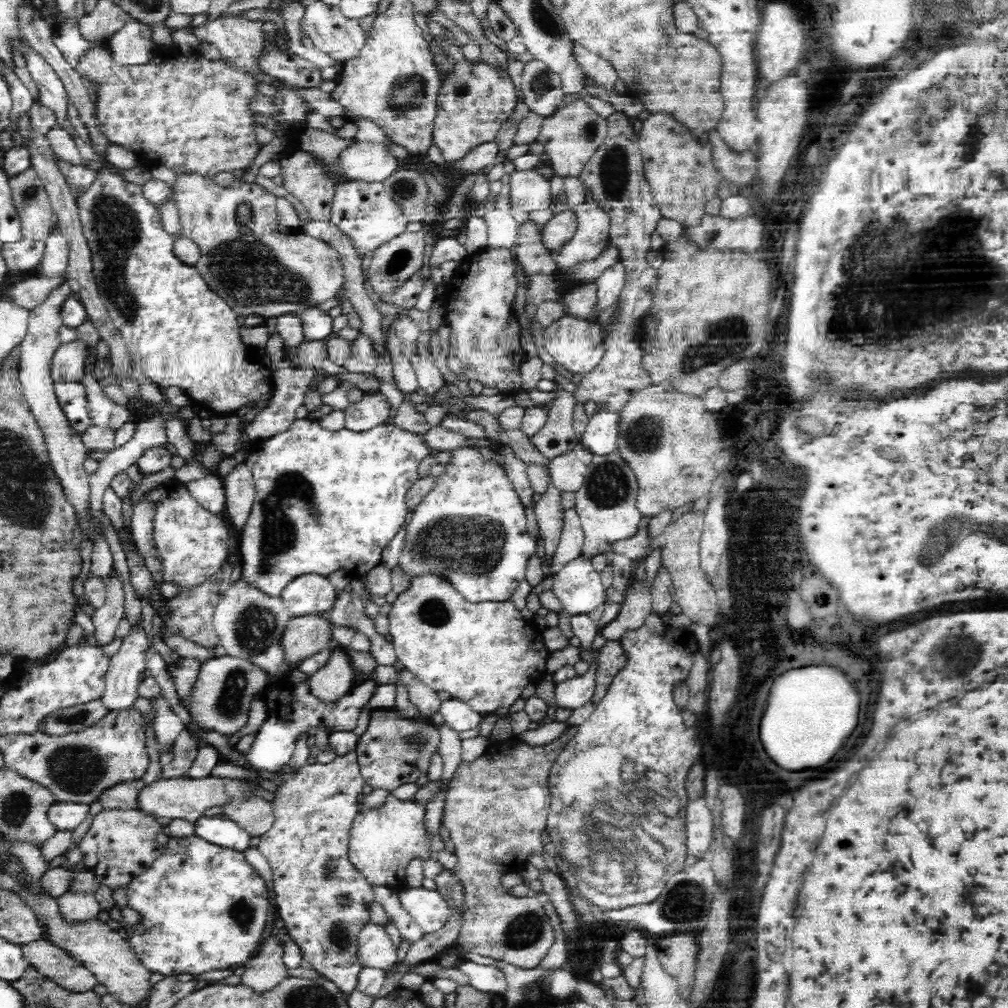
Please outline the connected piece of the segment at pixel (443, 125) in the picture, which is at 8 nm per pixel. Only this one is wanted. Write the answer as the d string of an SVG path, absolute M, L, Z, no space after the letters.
M432 40L430 49L434 51L436 67L443 78L432 139L440 148L447 165L451 166L466 158L471 148L495 140L500 127L516 106L516 90L508 72L490 68L481 59L468 63L456 43Z

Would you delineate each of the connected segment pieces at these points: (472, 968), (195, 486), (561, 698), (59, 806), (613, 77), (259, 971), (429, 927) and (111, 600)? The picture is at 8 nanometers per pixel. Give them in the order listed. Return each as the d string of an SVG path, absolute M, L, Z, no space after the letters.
M463 959L456 968L467 974L470 985L479 991L488 991L500 995L506 992L506 973L498 966L482 965Z
M206 473L189 481L182 485L202 508L215 515L225 510L225 489L221 477Z
M590 667L584 676L576 676L554 684L555 707L577 710L592 700L595 694L595 667Z
M54 802L46 811L50 825L57 832L72 833L88 817L89 805L74 802Z
M574 44L574 57L584 69L586 76L594 82L596 86L604 87L604 90L612 90L615 88L615 82L618 80L616 69L598 53L586 50L580 44Z
M271 933L262 942L256 956L244 965L245 972L241 975L242 984L251 986L258 993L276 986L276 983L289 976L283 956L282 935Z
M424 886L412 889L400 887L398 897L404 910L410 913L424 935L440 930L453 913L438 890L428 890Z
M116 569L110 572L110 584L106 588L106 598L100 608L94 610L91 621L94 625L94 640L99 647L108 646L117 638L116 629L124 615L123 583Z

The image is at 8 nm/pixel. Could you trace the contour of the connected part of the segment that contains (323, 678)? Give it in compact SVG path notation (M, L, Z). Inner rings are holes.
M332 646L330 660L324 668L308 676L308 693L325 706L336 705L354 688L352 669L342 648Z

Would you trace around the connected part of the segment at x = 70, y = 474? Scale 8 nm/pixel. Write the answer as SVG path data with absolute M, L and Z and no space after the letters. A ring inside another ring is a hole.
M62 282L56 286L52 292L46 295L46 298L32 310L29 310L29 319L27 324L26 338L20 346L21 356L19 359L19 379L23 388L23 396L34 415L37 425L41 428L45 436L45 443L49 450L49 459L55 475L59 478L68 501L76 507L80 517L80 527L84 532L84 540L87 539L88 523L85 519L85 510L89 506L89 474L84 471L84 461L87 451L81 439L81 434L70 425L66 413L62 410L58 402L53 380L50 376L50 361L61 346L58 339L58 332L62 328L62 308L64 302L68 300L72 290L68 282Z

